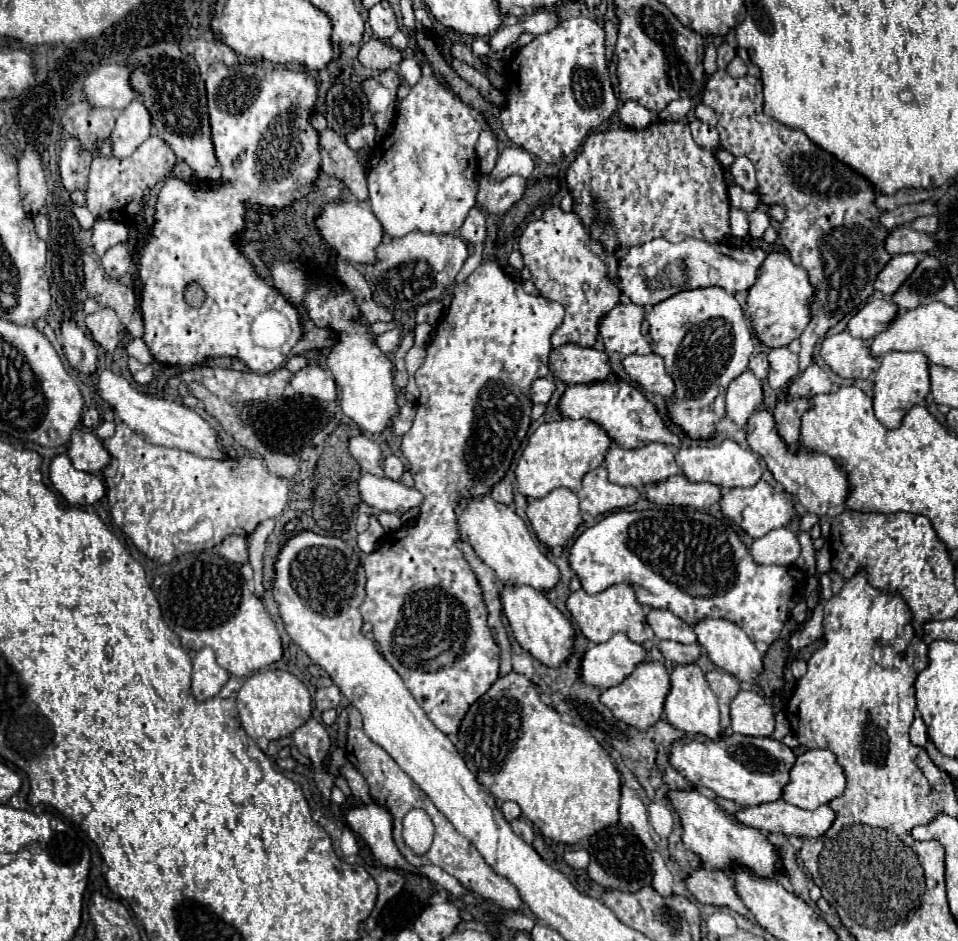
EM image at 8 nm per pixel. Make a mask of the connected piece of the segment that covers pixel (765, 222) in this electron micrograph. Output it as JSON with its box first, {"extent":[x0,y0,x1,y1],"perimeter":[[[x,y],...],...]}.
{"extent":[748,210,770,238],"perimeter":[[[754,210],[748,214],[748,220],[750,220],[750,236],[752,238],[760,238],[764,234],[764,230],[770,226],[770,218],[766,212],[762,210]]]}

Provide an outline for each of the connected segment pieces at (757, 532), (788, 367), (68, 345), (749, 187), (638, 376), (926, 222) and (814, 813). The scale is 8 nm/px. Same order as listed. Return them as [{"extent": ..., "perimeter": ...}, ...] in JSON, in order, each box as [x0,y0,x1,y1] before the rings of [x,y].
[{"extent":[720,480,796,538],"perimeter":[[[758,480],[750,488],[732,488],[732,490],[726,490],[722,494],[722,498],[720,498],[720,510],[722,510],[722,514],[732,524],[740,526],[752,538],[762,538],[770,530],[786,526],[792,520],[792,516],[796,516],[794,498],[790,494],[786,494],[786,492],[776,494],[774,488],[768,482],[764,482],[764,480]]]},{"extent":[768,348,798,390],"perimeter":[[[774,348],[768,354],[768,362],[770,362],[770,374],[768,374],[768,384],[774,390],[784,388],[786,384],[790,384],[798,374],[798,356],[792,354],[788,348]]]},{"extent":[60,320,98,374],"perimeter":[[[74,320],[62,322],[60,342],[62,342],[64,354],[74,370],[84,372],[84,374],[96,372],[96,360],[98,360],[96,344],[94,344],[94,340],[90,340],[86,336],[85,331]]]},{"extent":[730,156,758,194],"perimeter":[[[738,156],[730,168],[730,174],[734,178],[734,184],[742,186],[746,192],[758,194],[758,184],[756,184],[756,170],[754,164],[746,156]]]},{"extent":[622,354,674,398],"perimeter":[[[646,354],[646,356],[626,356],[622,360],[622,366],[626,374],[630,376],[632,382],[640,384],[644,390],[660,394],[664,398],[672,398],[674,392],[674,382],[670,376],[664,372],[662,358],[656,354]]]},{"extent":[910,216,938,234],"perimeter":[[[922,216],[922,218],[916,218],[912,224],[910,224],[912,230],[918,230],[918,232],[926,232],[926,234],[932,234],[936,228],[938,228],[938,218],[936,216]]]},{"extent":[736,798,836,838],"perimeter":[[[782,798],[736,812],[736,820],[762,832],[810,838],[822,836],[834,822],[834,818],[836,814],[830,810],[828,804],[822,804],[816,810],[804,810],[784,802]]]}]

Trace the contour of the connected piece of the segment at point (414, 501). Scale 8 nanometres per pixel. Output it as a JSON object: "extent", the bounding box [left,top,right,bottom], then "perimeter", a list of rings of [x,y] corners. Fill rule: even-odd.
{"extent":[358,474,424,512],"perimeter":[[[362,474],[358,480],[360,498],[376,512],[400,512],[420,506],[424,496],[416,488],[408,488],[402,482],[380,478],[376,474]]]}

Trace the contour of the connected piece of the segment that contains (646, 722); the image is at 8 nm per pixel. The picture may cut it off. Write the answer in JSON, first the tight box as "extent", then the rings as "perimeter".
{"extent":[600,662,670,732],"perimeter":[[[640,662],[618,686],[606,688],[600,694],[600,702],[604,706],[608,706],[610,712],[618,720],[644,732],[660,720],[662,710],[664,710],[664,698],[668,696],[668,690],[670,690],[670,674],[668,674],[666,666],[660,662]]]}

